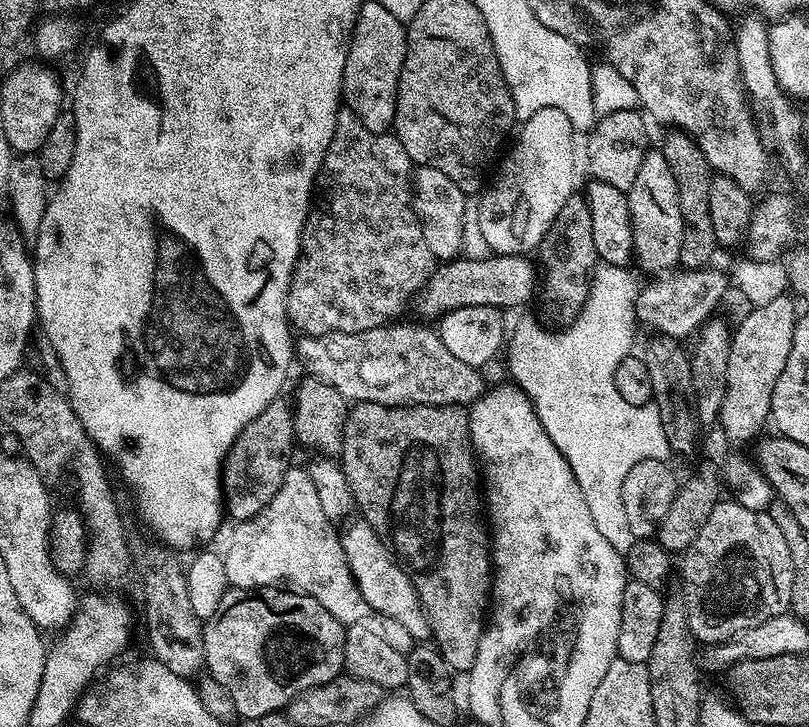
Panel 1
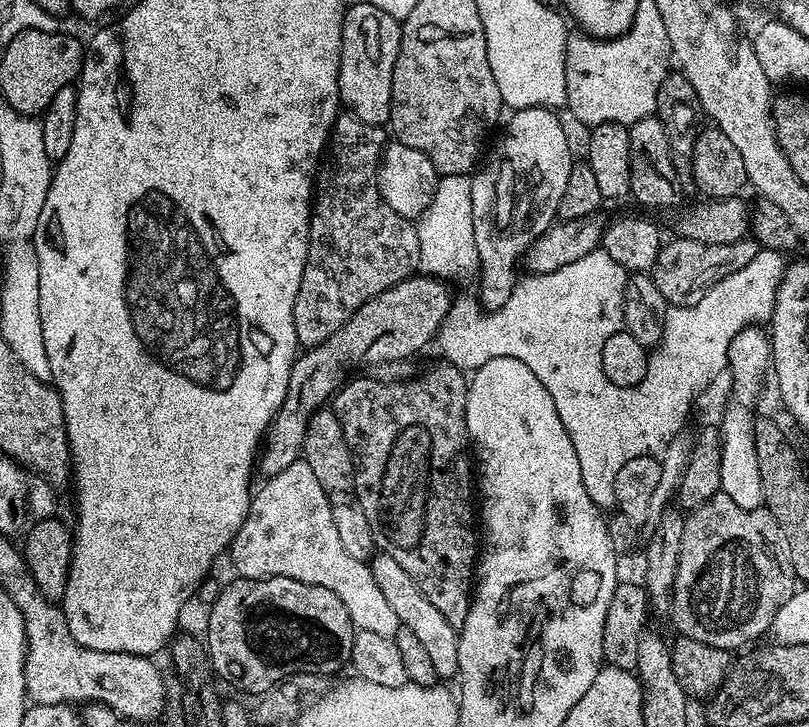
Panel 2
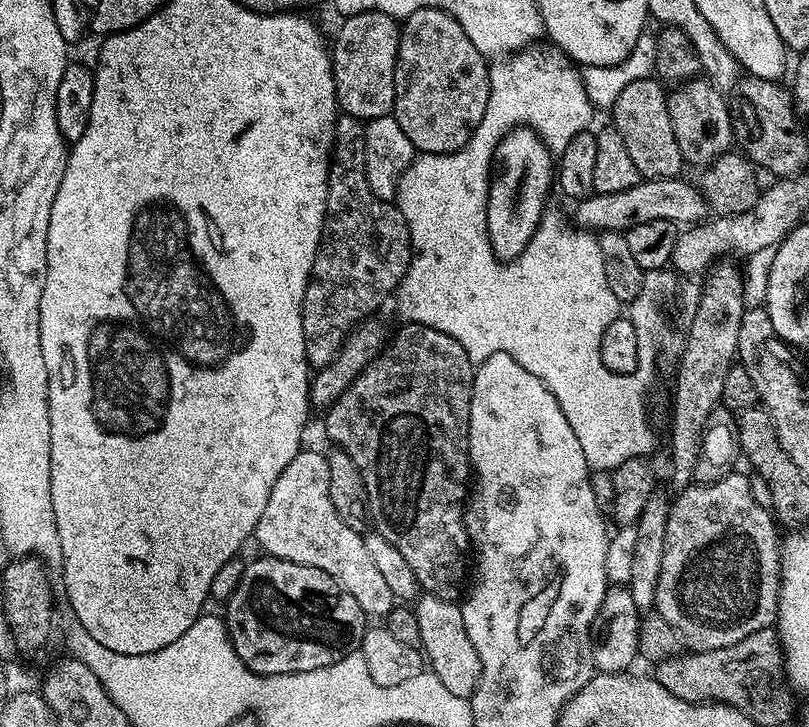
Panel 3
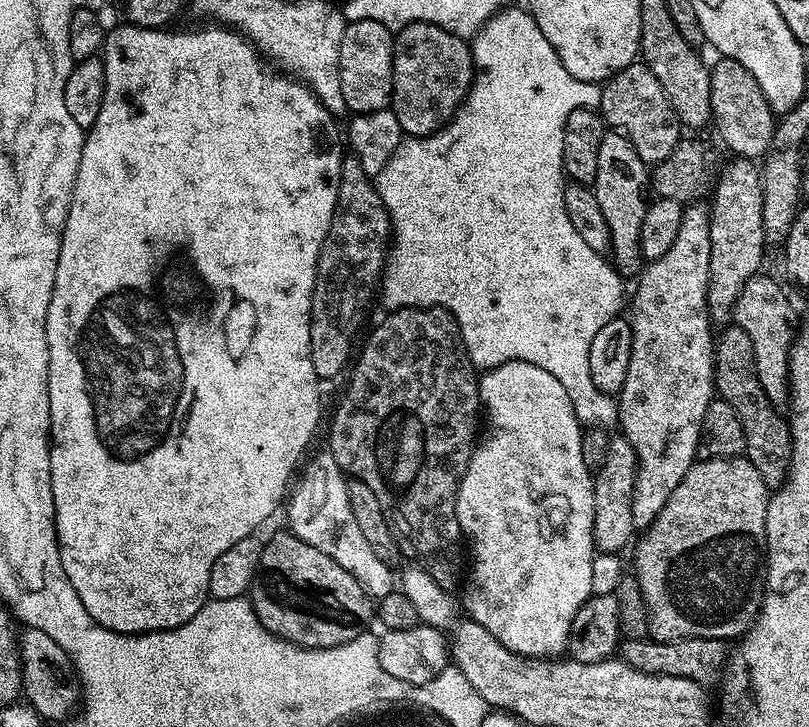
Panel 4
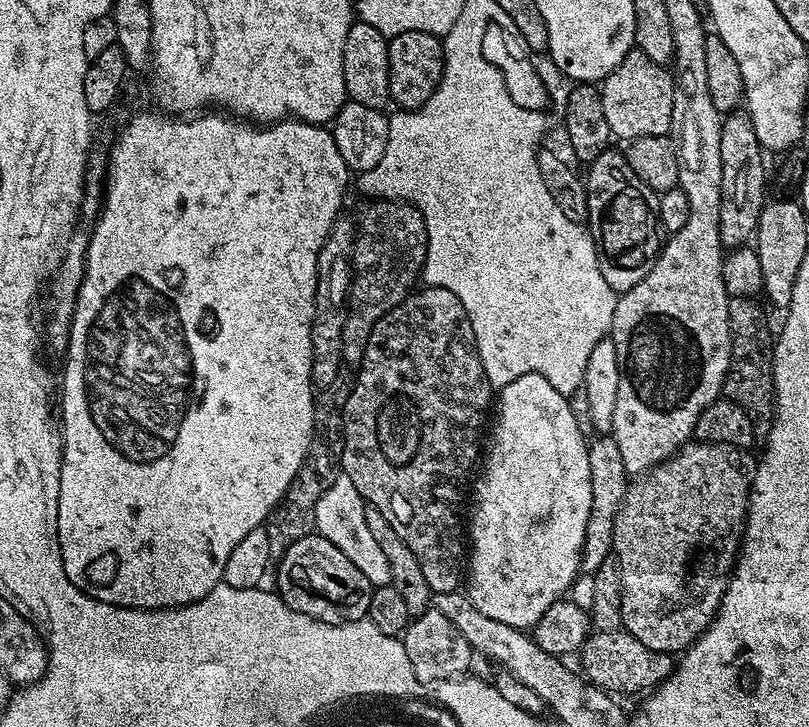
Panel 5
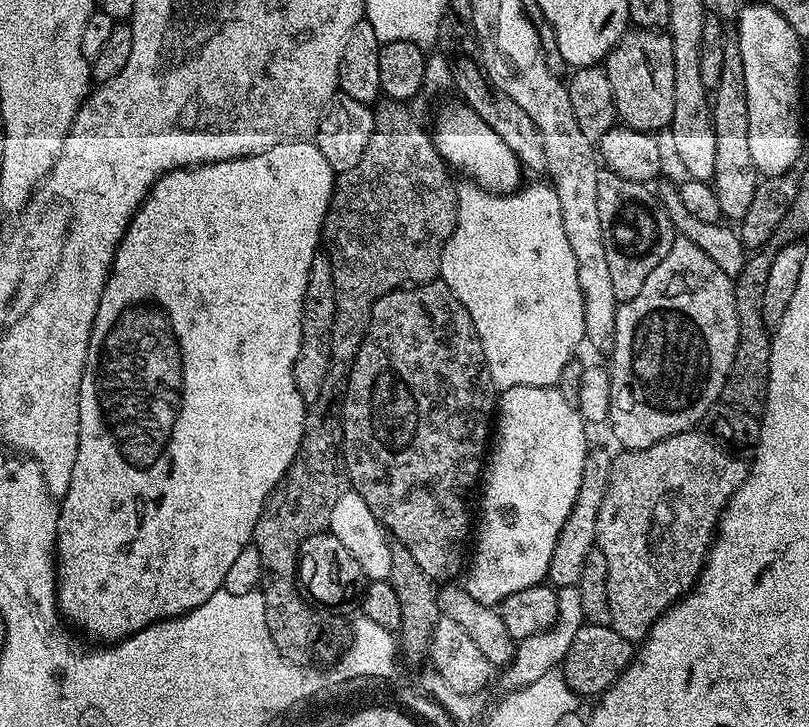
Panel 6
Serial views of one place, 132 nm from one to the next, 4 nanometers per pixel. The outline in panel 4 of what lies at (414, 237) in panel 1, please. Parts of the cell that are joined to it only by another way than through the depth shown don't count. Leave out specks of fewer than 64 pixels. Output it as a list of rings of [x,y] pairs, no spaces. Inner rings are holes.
[[[348,154],[344,157],[344,164],[342,166],[342,174],[340,175],[340,185],[338,186],[338,202],[336,209],[332,215],[330,222],[330,230],[326,234],[326,238],[320,243],[320,257],[316,263],[316,281],[314,282],[314,290],[312,291],[312,321],[310,322],[310,358],[314,362],[314,374],[317,380],[327,382],[332,380],[340,371],[349,367],[350,361],[354,356],[354,348],[352,352],[352,328],[356,328],[364,320],[364,315],[368,312],[368,307],[371,306],[372,300],[374,304],[374,297],[378,292],[378,281],[381,279],[386,263],[386,253],[390,248],[390,221],[388,219],[388,211],[382,202],[382,198],[378,198],[376,193],[376,186],[373,177],[368,176],[366,170],[363,169],[361,160],[355,154]]]

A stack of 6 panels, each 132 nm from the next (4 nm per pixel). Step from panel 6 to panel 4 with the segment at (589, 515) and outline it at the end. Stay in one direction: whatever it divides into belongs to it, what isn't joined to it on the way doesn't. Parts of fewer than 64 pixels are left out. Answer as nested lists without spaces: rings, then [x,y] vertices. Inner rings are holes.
[[[616,434],[609,439],[606,450],[606,460],[602,462],[600,468],[595,469],[594,483],[594,534],[592,540],[596,544],[597,553],[615,552],[623,553],[623,548],[633,543],[634,533],[637,531],[632,517],[632,488],[636,484],[636,455],[634,446],[622,434]]]

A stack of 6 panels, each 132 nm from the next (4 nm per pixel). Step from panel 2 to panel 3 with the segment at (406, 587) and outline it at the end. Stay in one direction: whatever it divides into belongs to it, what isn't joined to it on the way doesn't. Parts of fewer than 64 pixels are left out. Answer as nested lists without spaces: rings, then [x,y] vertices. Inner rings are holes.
[[[424,594],[415,601],[414,611],[418,618],[420,648],[426,657],[427,667],[438,678],[438,682],[450,690],[450,694],[471,697],[480,682],[480,659],[478,650],[474,650],[474,642],[470,642],[470,634],[466,634],[461,605]]]

